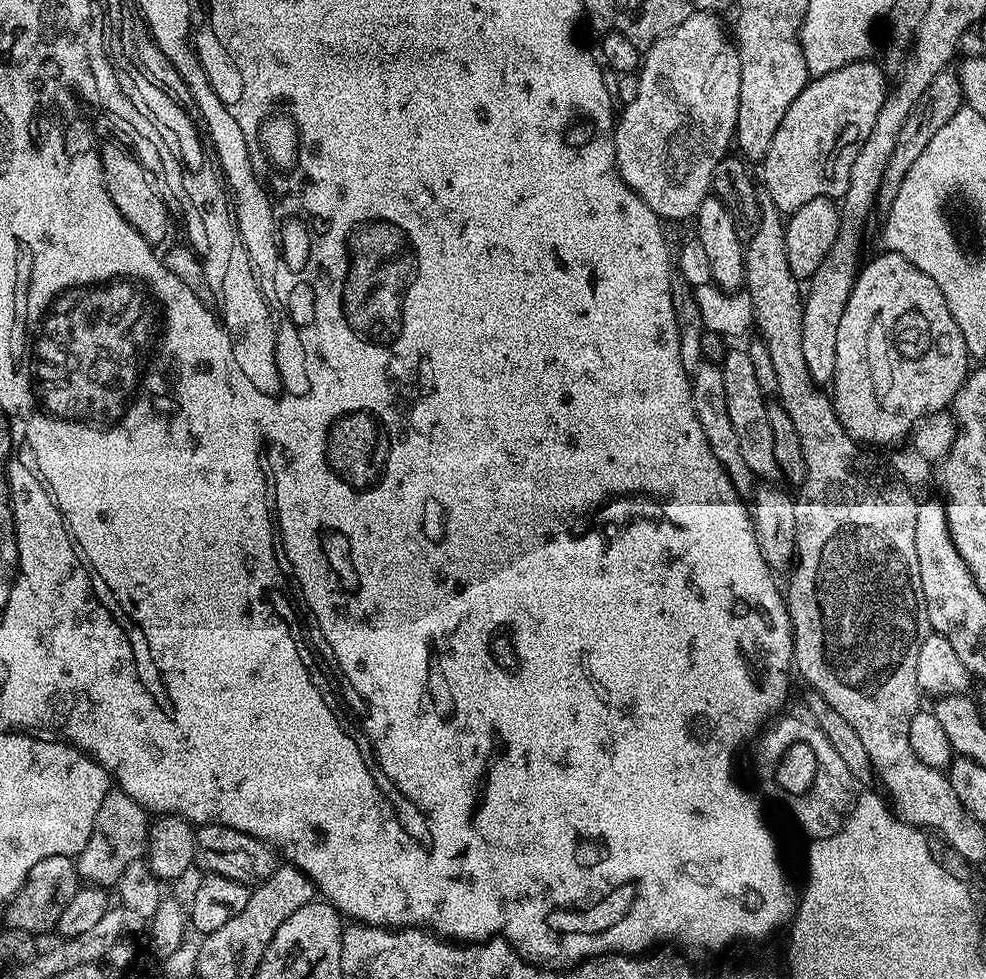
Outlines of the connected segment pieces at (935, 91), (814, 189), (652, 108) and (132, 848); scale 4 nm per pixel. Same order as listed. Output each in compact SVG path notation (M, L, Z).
M952 70L940 72L934 78L934 82L930 82L930 86L926 86L926 94L922 94L918 98L918 102L914 106L914 110L910 110L906 122L902 122L902 131L898 134L898 142L894 142L890 162L886 162L886 174L882 174L882 186L876 195L877 209L887 210L894 202L894 198L898 198L898 190L902 186L906 174L910 174L910 166L914 166L914 162L918 162L922 150L926 150L926 146L930 146L930 138L934 138L934 134L938 134L938 130L942 130L942 126L946 126L946 122L950 122L950 118L954 118L954 114L958 114L963 107L965 107L964 91L960 85L959 75Z
M875 59L855 60L825 76L809 79L808 85L790 102L774 142L764 156L763 191L770 194L781 214L791 214L798 206L814 202L814 198L836 200L843 197L850 182L850 166L858 158L858 150L870 138L878 110L886 95L886 73Z
M696 12L675 30L655 40L643 53L638 69L638 96L634 102L623 105L624 113L621 116L619 113L614 124L612 141L616 147L616 170L622 182L630 185L642 202L665 221L695 217L698 206L710 195L714 166L729 155L736 134L740 59L735 43L720 25L720 18L710 12Z
M109 790L102 806L98 806L98 814L94 818L94 826L88 833L86 846L78 853L75 861L79 879L89 885L99 885L108 890L122 878L122 870L130 866L130 862L141 859L148 850L149 813L130 794L119 790Z

